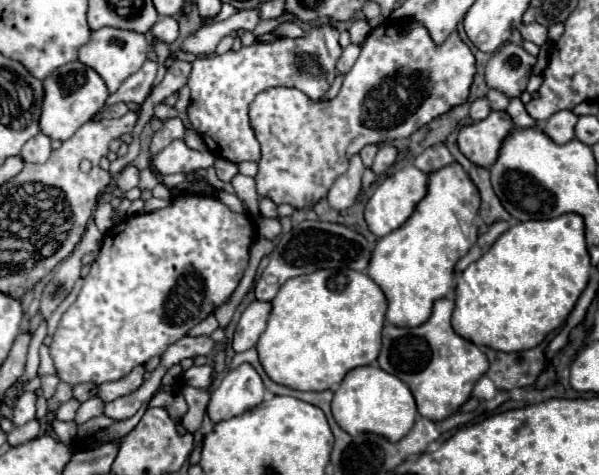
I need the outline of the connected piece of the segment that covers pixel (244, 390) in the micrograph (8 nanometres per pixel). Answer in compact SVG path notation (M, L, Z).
M242 364L230 370L214 388L206 414L212 424L218 424L258 406L264 398L266 390L258 372L250 364Z

